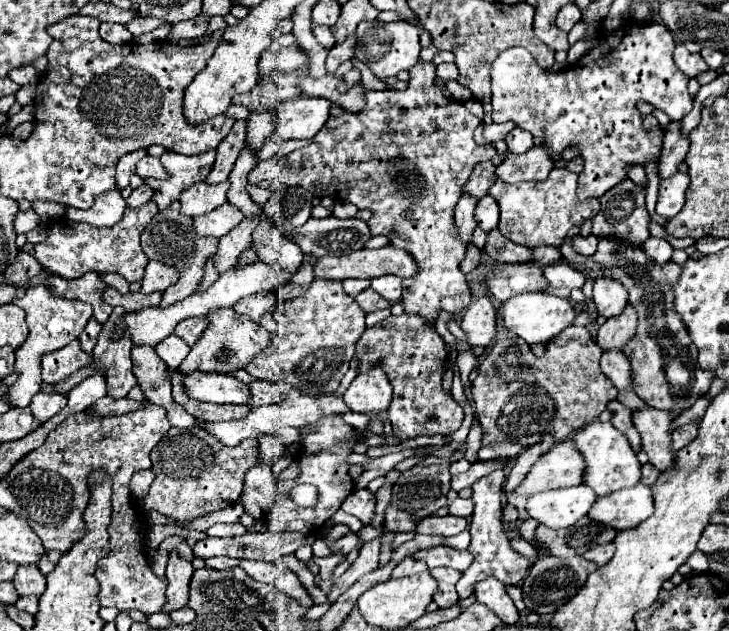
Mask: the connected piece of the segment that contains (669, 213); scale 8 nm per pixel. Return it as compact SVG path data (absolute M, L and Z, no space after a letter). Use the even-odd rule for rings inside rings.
M675 173L673 179L661 181L661 185L659 185L659 201L657 201L655 213L665 217L665 219L675 217L685 205L687 185L689 185L689 175L683 175L683 173Z

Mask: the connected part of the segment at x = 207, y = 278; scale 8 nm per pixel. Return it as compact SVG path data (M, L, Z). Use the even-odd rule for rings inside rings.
M211 255L205 263L205 275L203 279L199 281L199 287L197 287L197 293L203 293L203 289L209 289L209 285L213 285L217 281L217 275L219 271L215 269L215 255Z

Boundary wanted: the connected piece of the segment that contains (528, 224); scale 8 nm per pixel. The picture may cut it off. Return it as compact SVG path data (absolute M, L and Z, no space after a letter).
M555 167L545 181L521 181L521 183L505 183L497 179L489 187L489 195L497 201L501 209L499 231L505 239L529 247L553 245L561 247L565 235L573 225L581 225L599 211L599 199L579 201L577 197L577 173L569 169Z

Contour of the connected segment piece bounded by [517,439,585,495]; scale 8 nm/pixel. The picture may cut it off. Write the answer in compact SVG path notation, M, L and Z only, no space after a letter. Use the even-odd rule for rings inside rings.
M561 441L555 443L543 457L533 465L533 469L527 473L521 487L517 487L519 493L539 493L559 487L571 487L581 485L585 473L585 459L581 451L575 447L573 441Z

